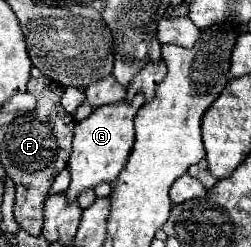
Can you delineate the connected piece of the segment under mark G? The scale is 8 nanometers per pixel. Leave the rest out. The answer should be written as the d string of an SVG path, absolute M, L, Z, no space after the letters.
M138 92L132 100L100 106L88 118L76 122L72 154L68 162L72 174L72 182L66 190L68 200L76 200L84 188L94 188L100 182L114 182L118 178L134 146L134 116L142 104L144 104L144 94Z

